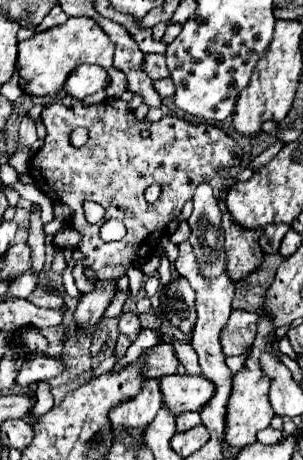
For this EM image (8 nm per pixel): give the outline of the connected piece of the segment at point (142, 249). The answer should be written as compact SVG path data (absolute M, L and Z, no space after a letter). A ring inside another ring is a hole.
M65 96L65 98L57 100L55 104L45 106L41 118L47 126L47 136L45 136L43 148L31 158L29 172L31 172L33 184L43 194L47 194L51 200L67 204L73 210L71 226L83 234L83 238L77 246L83 252L83 260L79 260L77 266L73 268L75 284L81 294L85 294L87 288L93 290L93 286L95 286L95 282L85 276L87 268L91 268L95 272L97 280L107 280L107 278L117 280L119 276L125 274L125 264L129 264L129 262L141 264L149 256L153 256L153 252L159 244L159 238L167 232L167 224L181 214L183 204L193 196L195 188L201 182L209 182L223 166L237 166L241 162L241 154L243 154L241 146L217 126L211 126L211 124L197 124L195 126L195 124L189 124L189 122L179 120L175 116L163 116L155 124L137 122L133 112L127 108L127 102L123 102L119 98L107 98L101 104L83 106L81 100L77 100L73 96ZM75 126L83 126L89 130L89 142L83 148L73 148L69 144L69 134ZM153 182L161 186L161 196L157 202L149 204L149 202L145 202L143 192ZM87 200L97 202L105 208L105 216L101 222L89 224L85 220L83 202L87 202ZM109 218L121 220L127 228L125 238L121 238L119 242L103 242L99 238L99 228Z

